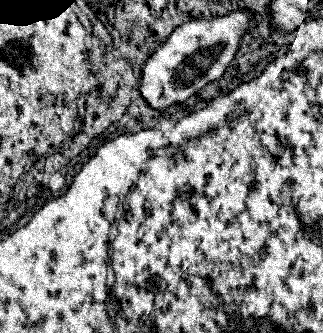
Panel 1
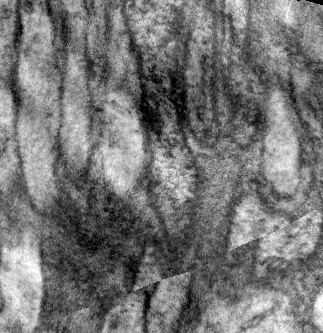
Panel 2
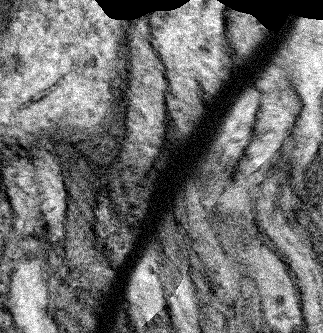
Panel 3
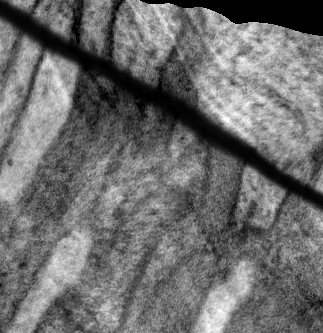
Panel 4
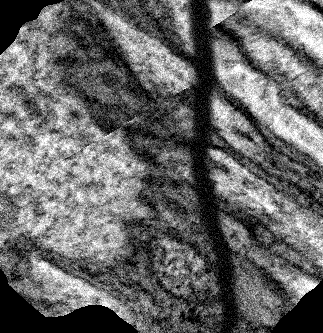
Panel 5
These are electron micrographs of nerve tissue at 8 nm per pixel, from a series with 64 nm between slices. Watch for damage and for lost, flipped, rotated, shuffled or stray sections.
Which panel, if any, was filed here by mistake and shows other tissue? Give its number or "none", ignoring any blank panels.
1

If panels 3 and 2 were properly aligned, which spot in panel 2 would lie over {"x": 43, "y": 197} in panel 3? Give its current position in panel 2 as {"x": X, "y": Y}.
{"x": 256, "y": 225}

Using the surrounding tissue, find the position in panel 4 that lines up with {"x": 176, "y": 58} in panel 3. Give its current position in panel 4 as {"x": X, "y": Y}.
{"x": 152, "y": 45}

